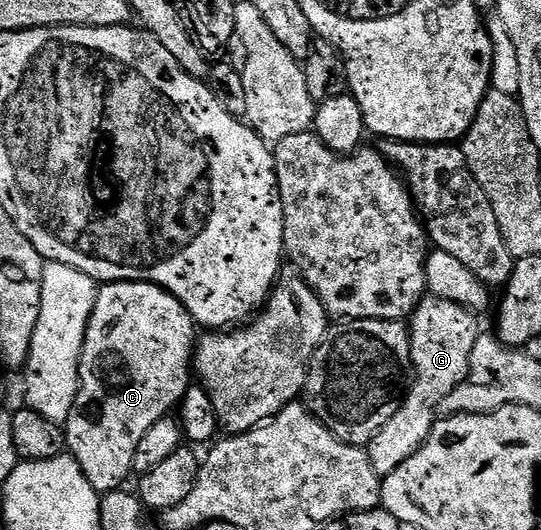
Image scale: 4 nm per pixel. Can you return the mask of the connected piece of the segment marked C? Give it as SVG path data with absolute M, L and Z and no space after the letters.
M105 283L97 290L94 313L90 317L90 325L86 329L84 348L80 358L80 388L76 394L68 422L63 424L67 454L78 461L82 473L86 473L86 481L90 481L90 485L96 492L118 491L125 486L124 482L127 481L128 475L133 474L132 462L134 461L134 449L138 449L138 441L142 441L142 436L150 430L150 425L154 425L169 413L175 412L184 402L184 394L188 392L194 379L194 348L197 342L197 324L193 323L192 315L169 291L155 287L152 283Z

